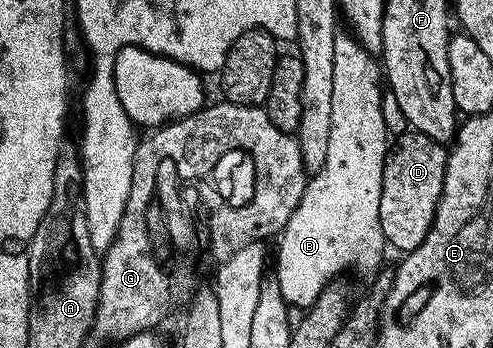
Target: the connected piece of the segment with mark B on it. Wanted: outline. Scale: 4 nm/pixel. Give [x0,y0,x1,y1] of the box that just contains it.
[273,30,391,307]

